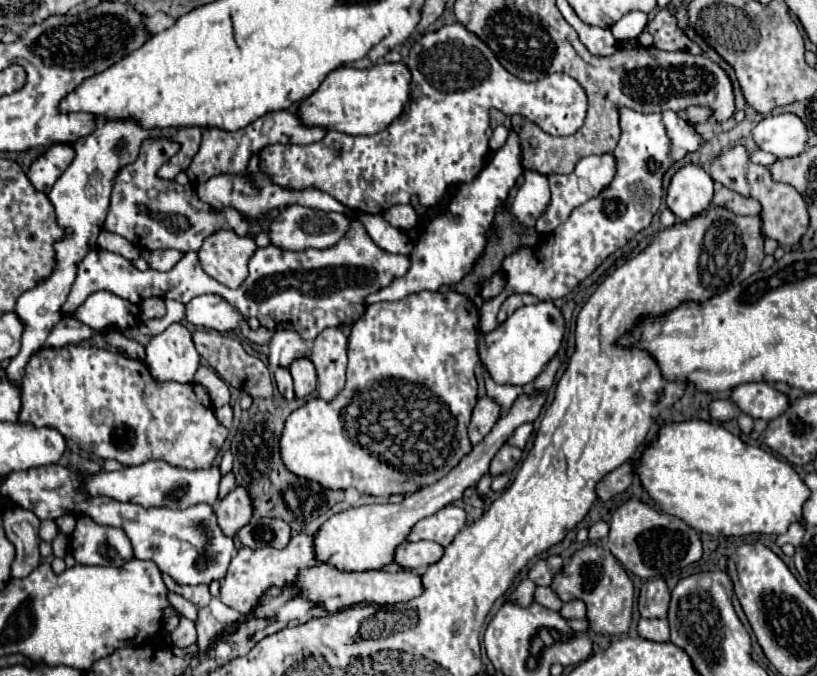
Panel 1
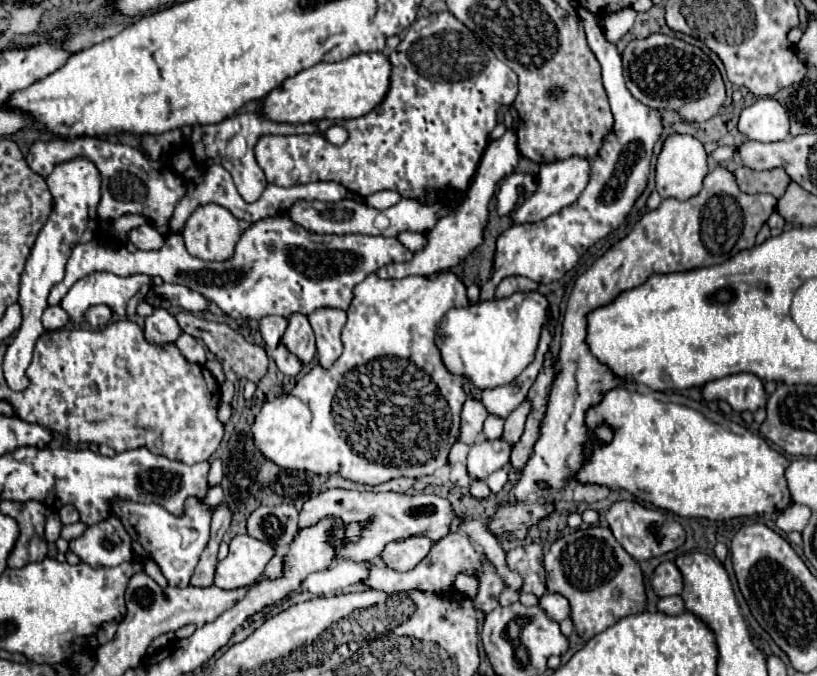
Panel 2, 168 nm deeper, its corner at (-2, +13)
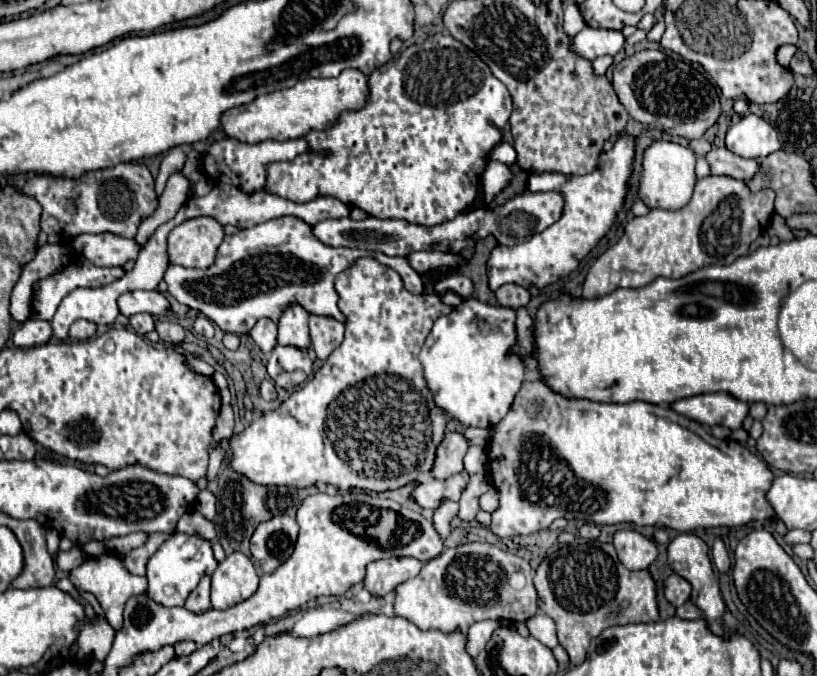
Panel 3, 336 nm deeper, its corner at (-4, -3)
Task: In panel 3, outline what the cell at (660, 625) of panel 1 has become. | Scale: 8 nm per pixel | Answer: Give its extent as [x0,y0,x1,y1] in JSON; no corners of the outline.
[677,600,703,620]

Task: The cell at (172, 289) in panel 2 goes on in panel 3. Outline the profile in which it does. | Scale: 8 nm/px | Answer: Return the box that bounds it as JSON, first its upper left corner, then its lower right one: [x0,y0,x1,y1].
[117,290,169,316]

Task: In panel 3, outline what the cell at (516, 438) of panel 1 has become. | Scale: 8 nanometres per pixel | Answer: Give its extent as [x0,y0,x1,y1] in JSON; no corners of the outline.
[465,446,487,474]

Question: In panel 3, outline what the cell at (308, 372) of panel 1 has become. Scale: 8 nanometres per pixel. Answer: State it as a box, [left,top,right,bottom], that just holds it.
[277,306,311,350]

